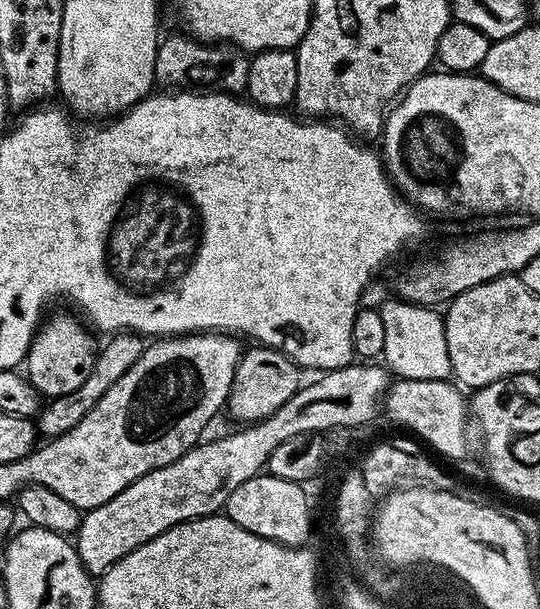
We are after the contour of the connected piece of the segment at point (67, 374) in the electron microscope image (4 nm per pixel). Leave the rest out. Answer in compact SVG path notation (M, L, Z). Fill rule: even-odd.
M76 315L73 316L53 316L49 321L46 319L29 343L27 379L42 397L52 398L71 394L71 390L79 390L79 386L87 382L87 374L91 374L93 369L94 333Z

